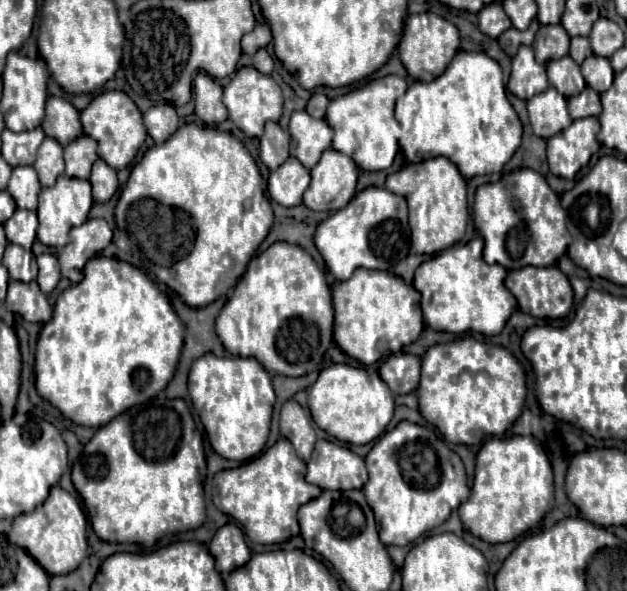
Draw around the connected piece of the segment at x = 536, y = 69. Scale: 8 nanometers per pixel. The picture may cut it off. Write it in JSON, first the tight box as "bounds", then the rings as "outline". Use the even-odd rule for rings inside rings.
{"bounds":[508,47,548,101],"outline":[[[520,47],[512,59],[512,73],[508,81],[508,91],[516,97],[528,101],[548,87],[544,65],[536,63],[532,47]]]}

